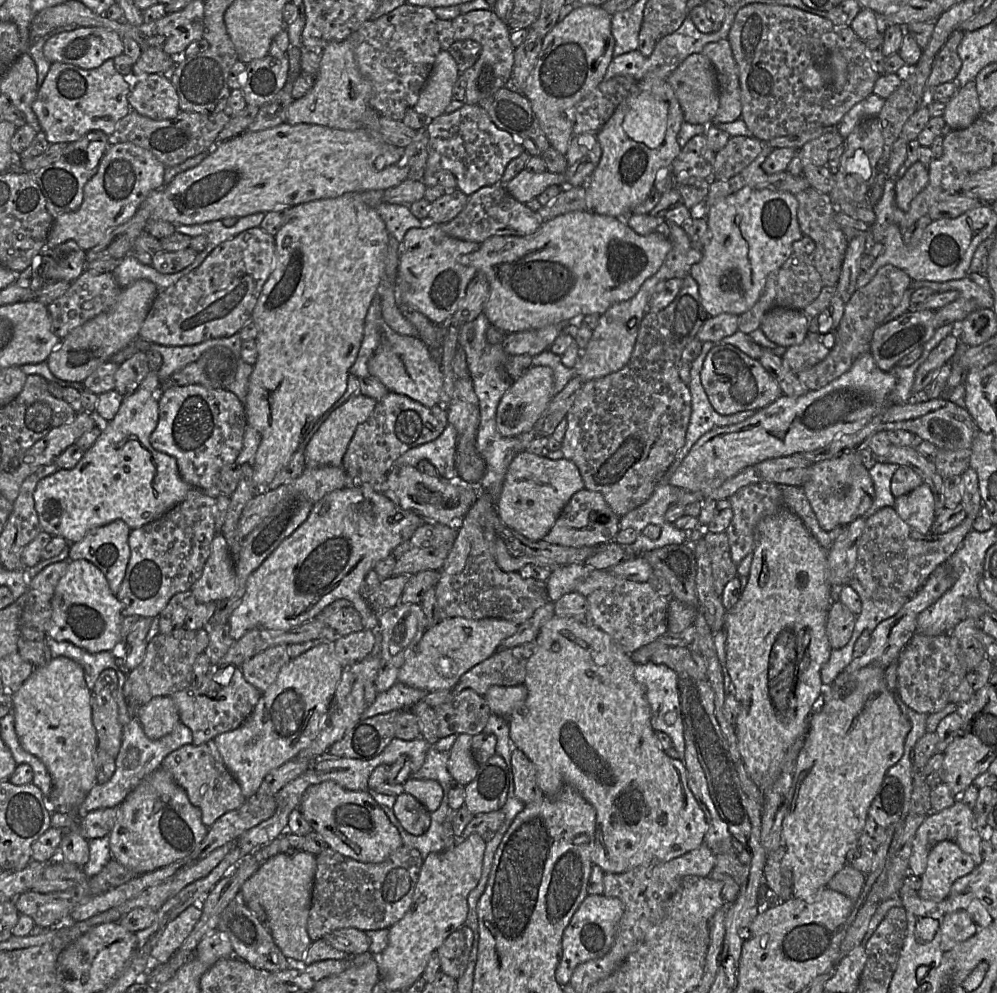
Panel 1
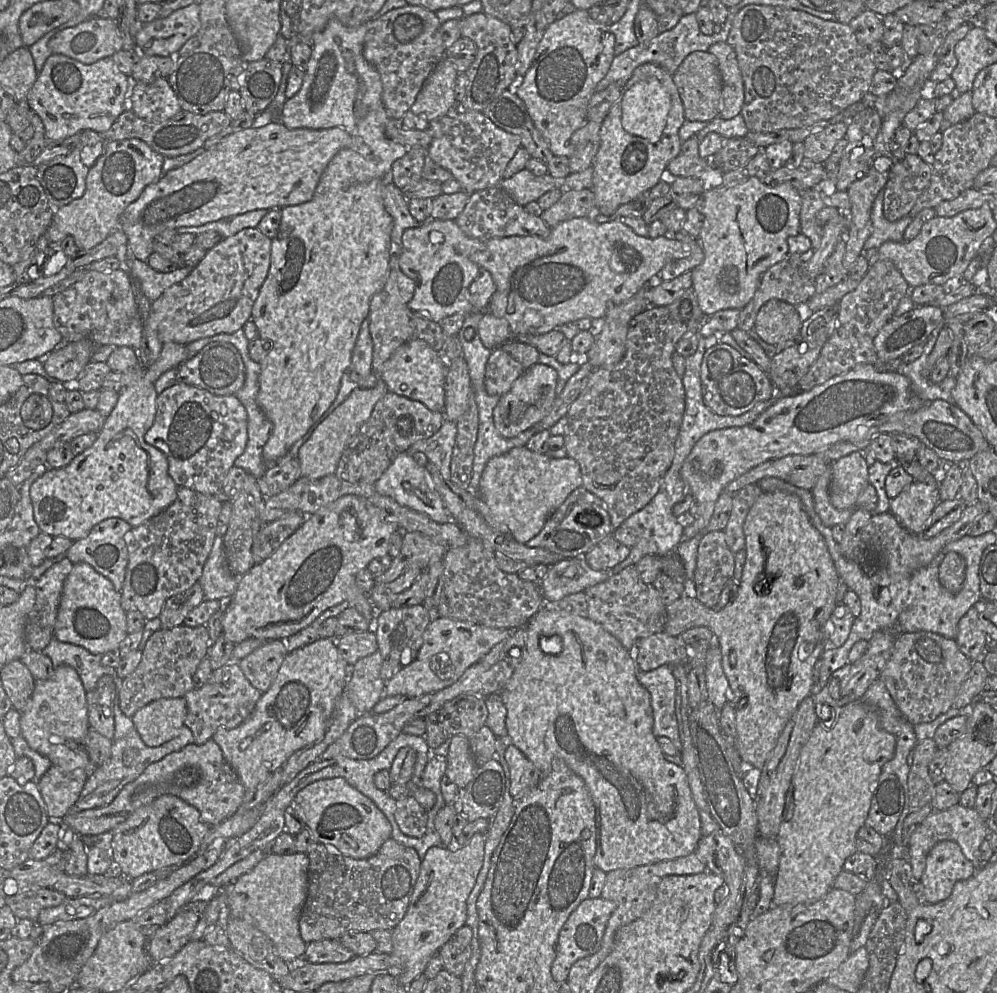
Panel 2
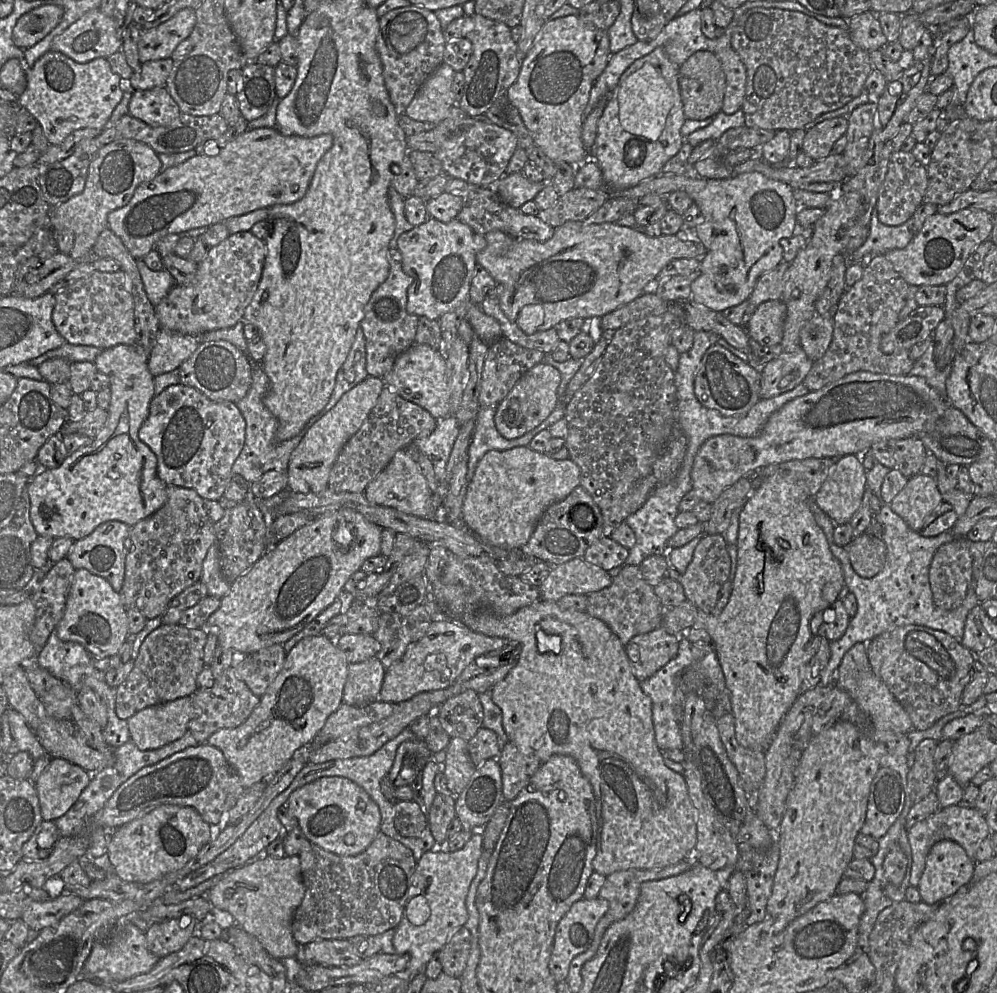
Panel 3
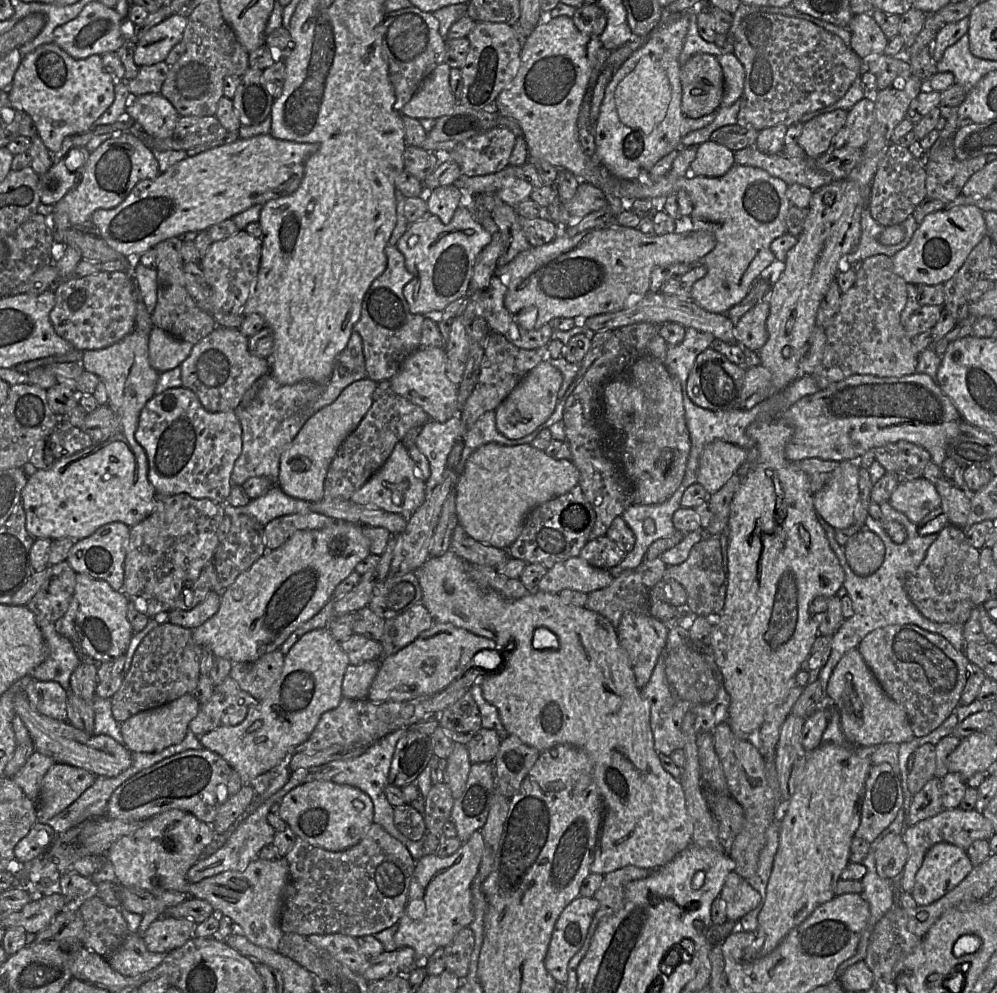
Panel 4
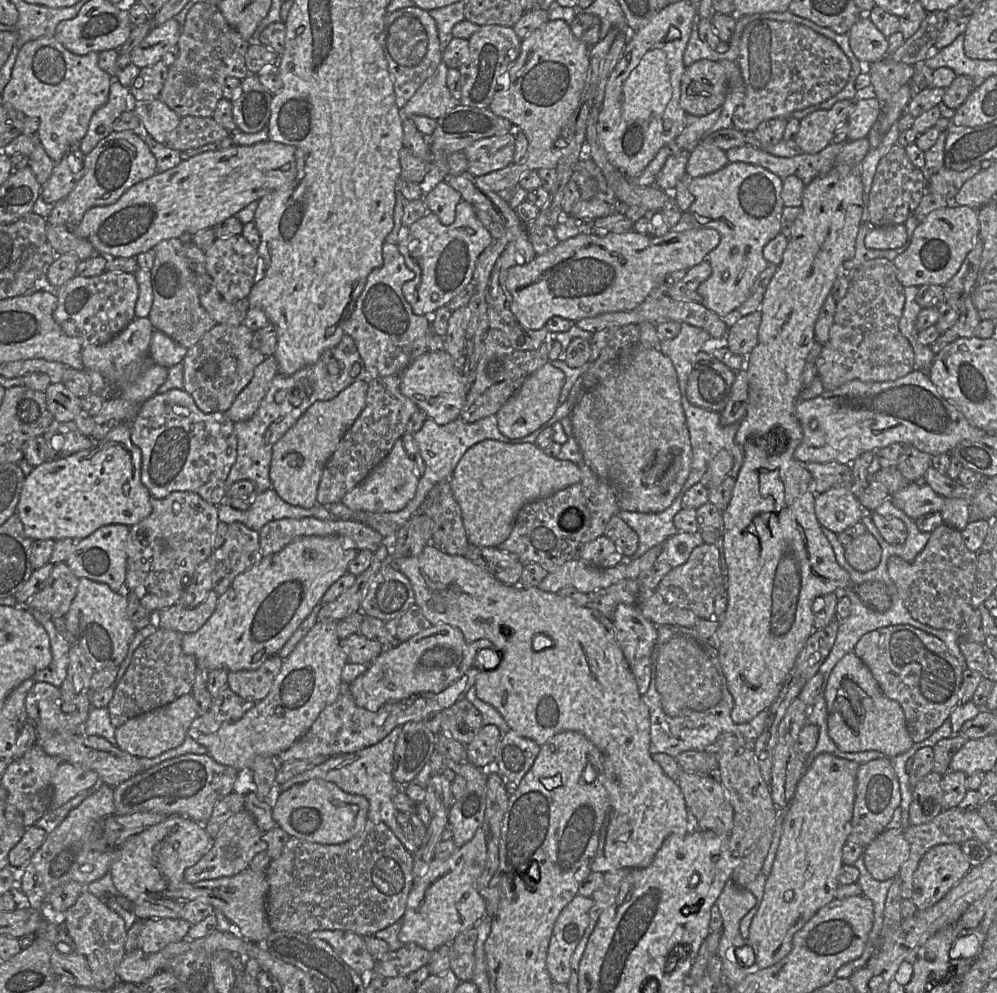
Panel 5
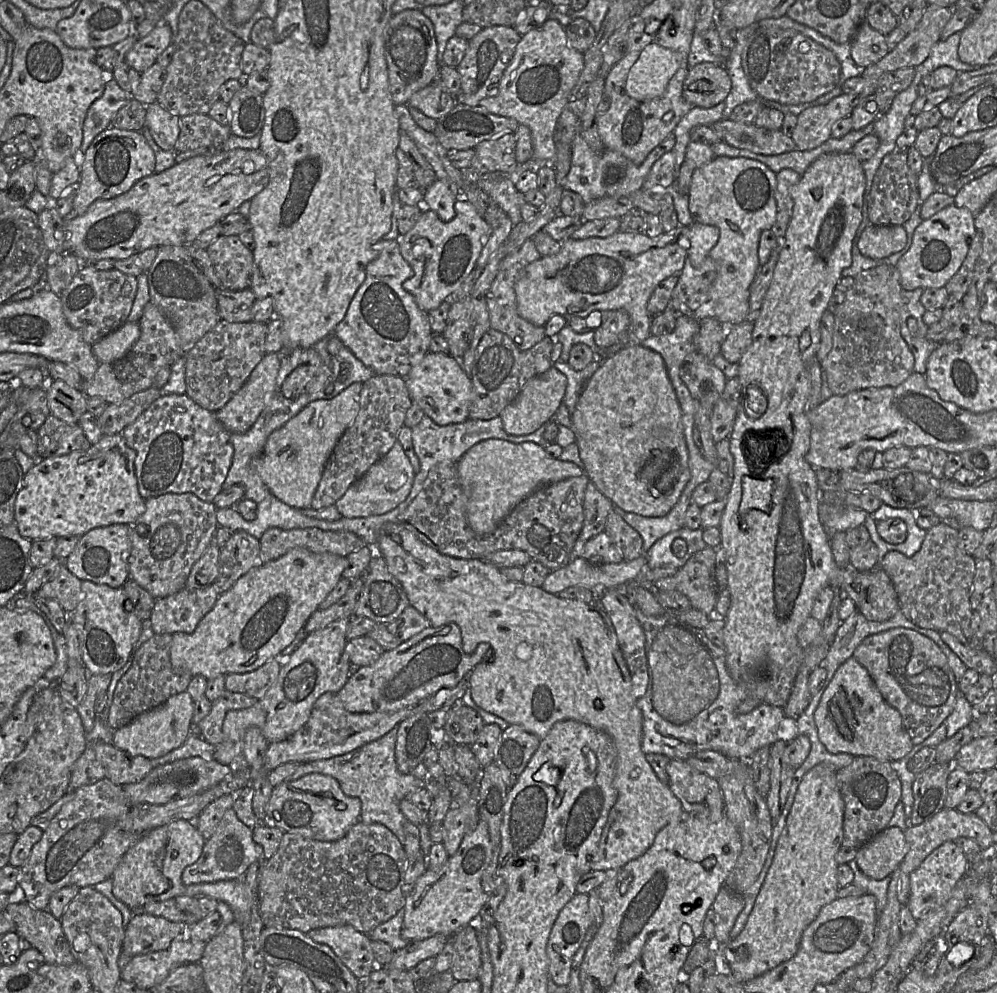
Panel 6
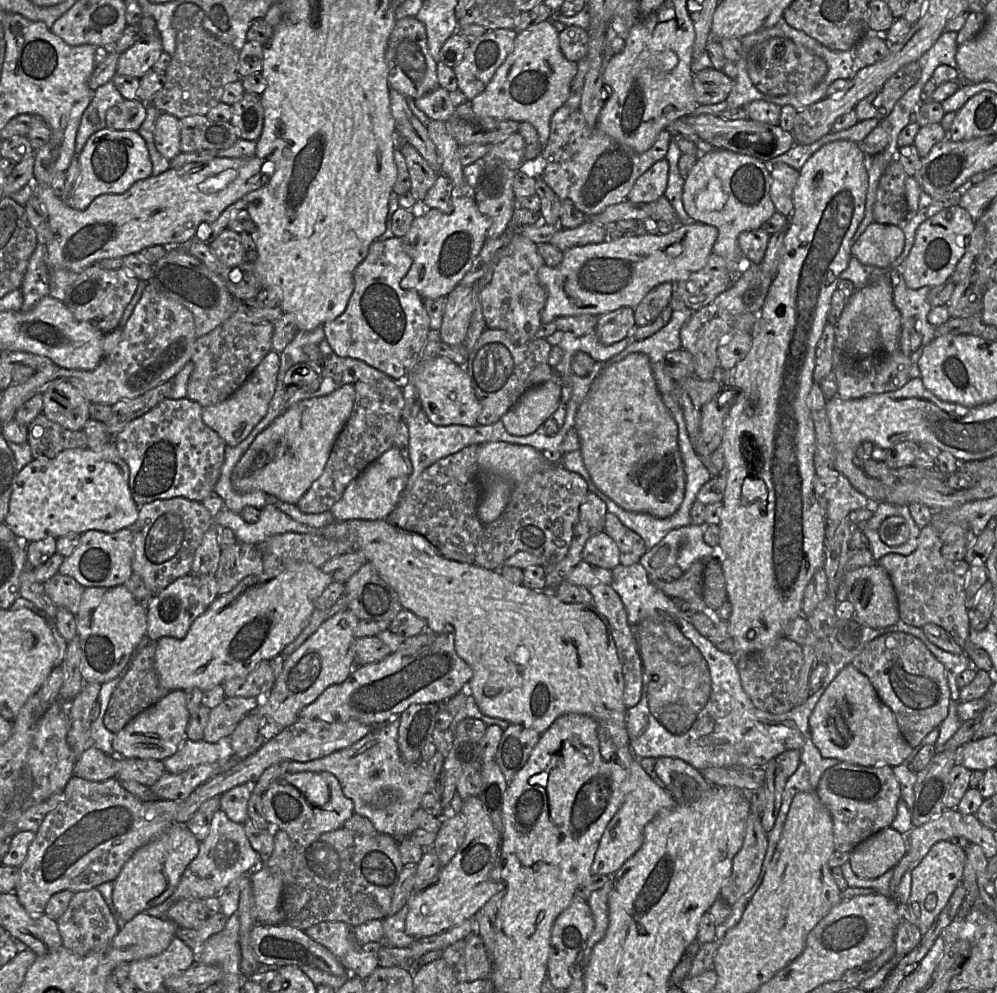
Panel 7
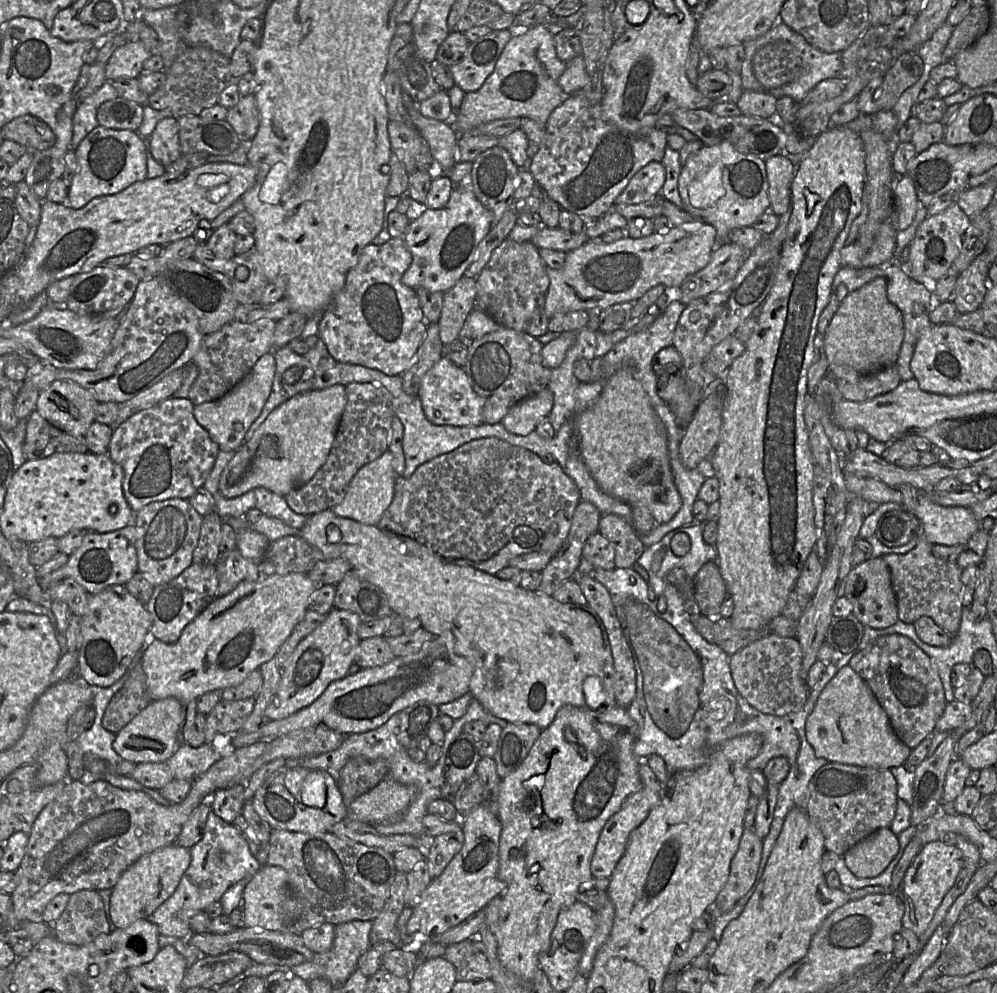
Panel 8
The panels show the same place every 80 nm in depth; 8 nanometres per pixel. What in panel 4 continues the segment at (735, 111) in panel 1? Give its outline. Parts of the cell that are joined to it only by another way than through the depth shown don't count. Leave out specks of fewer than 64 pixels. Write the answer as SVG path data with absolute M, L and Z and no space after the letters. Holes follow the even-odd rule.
M734 53L717 57L724 73L724 94L721 107L730 107L738 101L744 91L745 70Z

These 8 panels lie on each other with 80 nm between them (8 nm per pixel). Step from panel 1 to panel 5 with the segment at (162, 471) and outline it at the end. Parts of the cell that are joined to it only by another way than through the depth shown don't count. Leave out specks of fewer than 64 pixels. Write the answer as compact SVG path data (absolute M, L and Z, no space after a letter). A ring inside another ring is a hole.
M135 318L110 341L82 349L85 369L96 371L104 377L109 384L110 397L143 404L157 394L159 387L166 381L168 369L155 364L150 356L153 330L149 318ZM131 423L120 424L102 440L94 441L89 449L36 466L24 480L15 511L23 524L25 535L33 541L65 538L79 541L102 526L136 525L152 512L152 496L141 481L141 467L142 453L131 440Z

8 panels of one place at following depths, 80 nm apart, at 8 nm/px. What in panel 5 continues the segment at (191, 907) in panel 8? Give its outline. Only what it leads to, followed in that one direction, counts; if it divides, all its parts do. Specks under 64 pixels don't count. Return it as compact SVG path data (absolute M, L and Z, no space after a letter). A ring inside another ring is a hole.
M243 809L234 814L221 827L202 858L195 865L185 870L185 881L195 884L202 880L235 876L244 871L258 853L267 850L268 845L262 840L262 833L248 811Z

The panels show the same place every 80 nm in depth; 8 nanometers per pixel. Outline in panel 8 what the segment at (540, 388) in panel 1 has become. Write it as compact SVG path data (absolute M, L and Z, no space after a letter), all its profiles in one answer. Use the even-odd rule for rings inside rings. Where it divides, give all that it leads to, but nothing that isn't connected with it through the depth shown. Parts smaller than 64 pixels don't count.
M548 387L517 403L501 421L512 434L526 436L535 431L537 424L549 416L554 403Z

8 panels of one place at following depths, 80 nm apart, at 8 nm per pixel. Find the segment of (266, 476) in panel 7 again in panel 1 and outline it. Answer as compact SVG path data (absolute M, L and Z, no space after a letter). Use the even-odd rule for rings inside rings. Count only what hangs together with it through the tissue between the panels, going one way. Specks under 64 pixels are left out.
M356 393L331 412L304 448L306 467L342 466L344 454L356 428L369 418L377 403L373 398Z

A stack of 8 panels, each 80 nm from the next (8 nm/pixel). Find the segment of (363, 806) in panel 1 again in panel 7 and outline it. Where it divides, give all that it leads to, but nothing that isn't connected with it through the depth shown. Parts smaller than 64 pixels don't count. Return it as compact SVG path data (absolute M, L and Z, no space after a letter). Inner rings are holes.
M286 772L273 780L261 795L263 814L275 830L290 833L322 834L343 828L344 823L354 814L354 803L343 792L338 779L329 772Z

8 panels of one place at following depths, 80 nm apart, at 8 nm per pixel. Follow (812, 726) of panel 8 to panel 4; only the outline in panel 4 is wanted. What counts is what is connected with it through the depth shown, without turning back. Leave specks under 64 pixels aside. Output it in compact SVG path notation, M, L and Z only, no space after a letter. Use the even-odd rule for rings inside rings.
M857 648L849 650L835 666L825 690L840 713L842 732L853 747L871 747L886 743L902 744L914 735L904 708L882 689Z

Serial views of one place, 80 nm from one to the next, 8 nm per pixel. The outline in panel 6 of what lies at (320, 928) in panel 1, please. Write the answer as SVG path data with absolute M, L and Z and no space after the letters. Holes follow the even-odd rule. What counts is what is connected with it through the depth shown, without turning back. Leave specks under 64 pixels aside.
M359 821L350 828L343 838L336 841L318 841L304 838L298 834L284 833L276 853L269 860L261 862L258 876L258 908L261 920L265 927L297 929L306 934L313 929L343 925L350 925L361 933L369 934L378 925L388 921L401 908L404 908L406 897L402 892L402 886L407 865L408 857L403 845L394 833L382 824L365 824Z

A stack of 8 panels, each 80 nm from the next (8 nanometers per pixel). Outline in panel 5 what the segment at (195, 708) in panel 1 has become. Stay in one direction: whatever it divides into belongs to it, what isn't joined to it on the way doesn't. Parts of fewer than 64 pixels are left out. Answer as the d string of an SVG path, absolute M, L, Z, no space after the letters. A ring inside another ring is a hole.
M226 686L217 697L213 698L208 711L193 720L190 728L200 734L215 733L224 722L240 720L255 703L245 700Z

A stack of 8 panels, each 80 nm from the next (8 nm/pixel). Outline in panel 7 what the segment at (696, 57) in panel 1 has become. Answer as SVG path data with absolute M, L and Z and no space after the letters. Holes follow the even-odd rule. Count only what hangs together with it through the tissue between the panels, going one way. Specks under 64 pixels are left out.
M713 67L705 68L692 76L693 95L699 105L713 105L727 99L733 81Z

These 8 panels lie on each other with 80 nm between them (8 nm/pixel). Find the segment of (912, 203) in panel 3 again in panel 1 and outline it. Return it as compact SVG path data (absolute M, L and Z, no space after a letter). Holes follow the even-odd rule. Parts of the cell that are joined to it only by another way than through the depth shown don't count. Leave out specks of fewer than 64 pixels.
M919 160L913 163L895 181L895 202L897 207L903 212L907 212L912 200L925 188L928 181L928 168Z

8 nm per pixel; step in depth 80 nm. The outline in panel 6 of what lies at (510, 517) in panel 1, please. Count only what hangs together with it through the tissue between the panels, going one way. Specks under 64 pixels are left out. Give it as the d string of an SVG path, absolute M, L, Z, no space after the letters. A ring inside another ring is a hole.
M501 439L483 440L471 447L457 463L458 477L466 497L469 526L479 536L493 533L510 512L538 488L584 475L575 463L550 457L545 448L533 443L512 443Z

